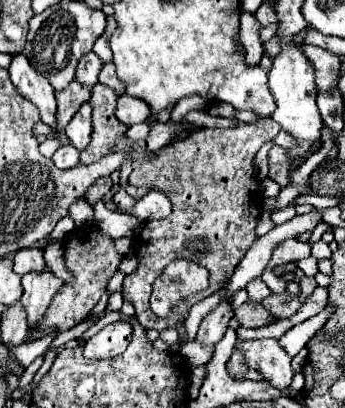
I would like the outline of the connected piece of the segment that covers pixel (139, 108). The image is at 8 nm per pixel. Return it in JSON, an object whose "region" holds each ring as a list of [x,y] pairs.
{"region":[[[120,95],[114,115],[122,125],[130,127],[130,125],[136,125],[136,123],[144,123],[150,113],[146,111],[144,103],[138,103],[138,99],[130,99],[128,95]]]}

